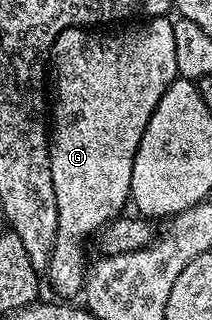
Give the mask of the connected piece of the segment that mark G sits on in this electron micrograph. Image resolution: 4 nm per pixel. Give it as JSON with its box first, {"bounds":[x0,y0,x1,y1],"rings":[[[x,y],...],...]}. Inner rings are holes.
{"bounds":[48,17,179,300],"rings":[[[169,17],[152,18],[143,21],[141,24],[130,24],[125,28],[114,28],[111,34],[105,34],[102,28],[83,28],[73,26],[64,32],[60,32],[60,36],[56,36],[54,47],[49,52],[48,58],[52,63],[52,74],[54,70],[54,94],[52,90],[52,129],[49,131],[50,140],[50,167],[52,168],[52,188],[56,192],[56,216],[58,217],[58,231],[56,232],[56,242],[52,248],[52,260],[50,261],[50,269],[48,277],[54,285],[54,290],[59,299],[70,300],[73,294],[77,295],[81,291],[82,283],[86,280],[86,272],[88,269],[88,261],[86,262],[86,250],[82,245],[87,242],[91,236],[97,235],[102,227],[113,222],[115,218],[123,213],[122,210],[128,206],[130,202],[130,185],[132,184],[132,164],[136,160],[136,152],[140,148],[140,140],[144,128],[148,128],[148,120],[152,120],[152,112],[156,108],[156,104],[160,104],[160,96],[164,96],[164,92],[174,79],[179,77],[176,68],[176,32],[174,31],[174,22]]]}

